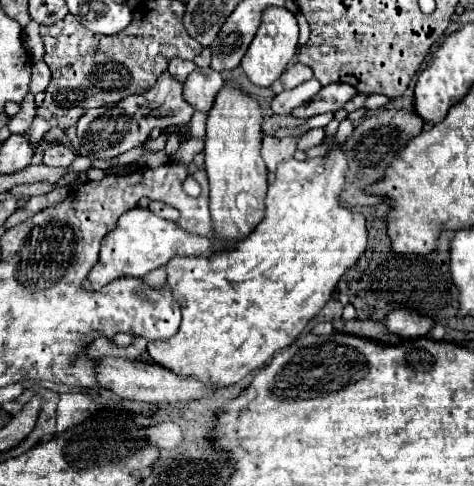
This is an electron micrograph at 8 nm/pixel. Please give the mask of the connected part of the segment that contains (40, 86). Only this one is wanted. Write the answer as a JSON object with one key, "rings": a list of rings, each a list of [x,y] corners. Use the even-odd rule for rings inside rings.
{"rings":[[[35,61],[33,63],[33,81],[31,81],[31,93],[41,93],[47,89],[51,81],[51,71],[45,61]]]}

